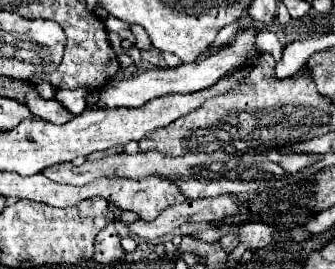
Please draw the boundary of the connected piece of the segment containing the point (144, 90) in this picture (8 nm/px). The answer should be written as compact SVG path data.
M248 29L244 33L240 33L236 37L236 41L232 41L228 47L220 49L218 53L206 57L206 59L198 59L198 63L182 63L178 69L168 69L168 71L144 71L134 75L128 81L114 81L110 83L110 87L106 87L106 91L102 91L102 97L98 99L98 107L142 107L144 103L162 97L162 95L170 95L170 93L194 93L200 89L206 89L210 85L214 85L222 75L226 75L226 71L232 71L234 67L238 67L238 63L242 63L242 59L250 59L250 55L260 55L254 49L254 29Z

